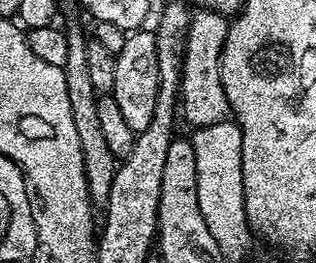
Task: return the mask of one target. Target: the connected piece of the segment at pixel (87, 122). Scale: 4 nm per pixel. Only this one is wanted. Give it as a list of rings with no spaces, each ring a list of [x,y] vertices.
[[[80,27],[67,28],[70,57],[66,57],[63,67],[66,77],[66,89],[70,93],[70,113],[74,117],[74,129],[78,129],[78,145],[84,158],[84,172],[88,186],[88,200],[93,208],[104,209],[110,197],[111,182],[114,181],[118,166],[117,156],[110,153],[110,145],[106,145],[106,137],[102,137],[102,125],[98,125],[98,93],[90,85],[90,69],[86,69],[86,53],[88,43],[84,39],[84,31]]]

